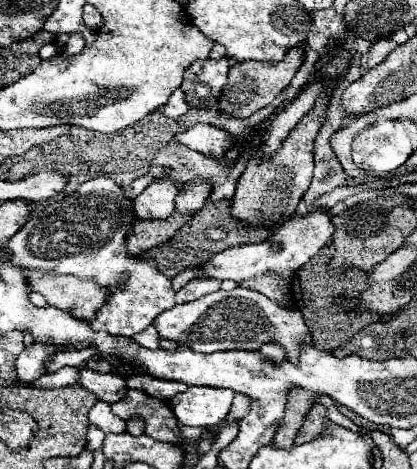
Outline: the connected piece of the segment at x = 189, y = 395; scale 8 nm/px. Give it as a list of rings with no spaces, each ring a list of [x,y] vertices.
[[[190,386],[172,398],[172,410],[178,422],[186,426],[212,426],[226,418],[232,398],[234,392],[228,388]]]

